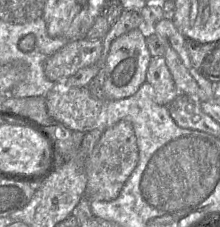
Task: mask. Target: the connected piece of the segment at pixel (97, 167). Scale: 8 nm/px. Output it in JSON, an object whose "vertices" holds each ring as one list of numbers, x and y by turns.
{"vertices":[[119,121,106,128,87,159,85,197,89,200,115,199,138,161,138,148,134,130,129,122]]}

